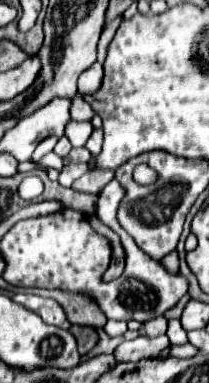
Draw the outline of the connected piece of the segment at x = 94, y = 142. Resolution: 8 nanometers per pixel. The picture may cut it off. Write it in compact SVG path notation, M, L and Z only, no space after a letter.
M94 129L90 138L88 139L85 147L93 154L92 161L89 163L90 169L94 168L95 160L102 149L103 144L103 130Z

